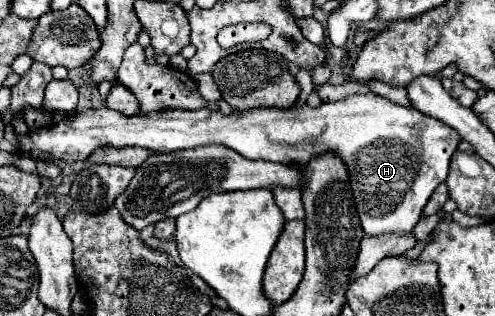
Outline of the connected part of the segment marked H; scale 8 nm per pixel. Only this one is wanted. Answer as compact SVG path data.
M355 93L339 101L321 103L319 107L289 107L289 109L243 109L235 111L231 115L223 115L221 111L213 111L209 107L197 109L197 111L185 111L185 109L163 109L153 113L137 113L137 115L121 115L113 109L101 107L101 109L83 109L75 111L73 115L67 115L59 123L53 123L49 127L39 127L35 131L29 131L27 135L17 135L21 153L27 153L31 159L43 159L43 161L83 161L93 151L101 147L143 147L153 153L173 153L183 149L195 149L201 145L223 145L247 159L263 159L263 161L277 161L285 165L299 165L307 167L313 157L319 157L327 151L337 151L337 155L343 159L349 181L355 197L355 207L363 225L365 235L381 235L381 233L411 233L415 223L421 217L421 211L425 203L429 201L431 193L437 189L439 183L445 181L449 171L451 155L457 151L461 135L445 125L439 119L433 119L429 115L423 115L421 111L413 107L397 105L381 95L375 93Z

